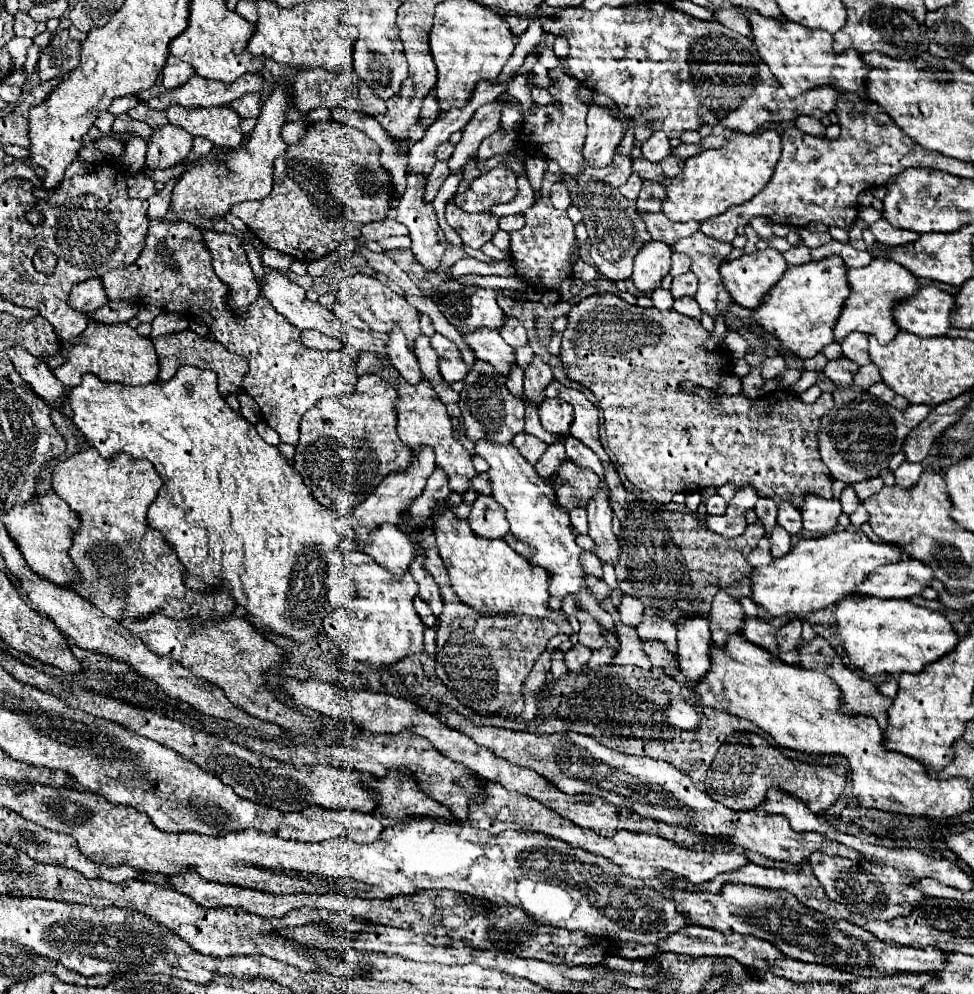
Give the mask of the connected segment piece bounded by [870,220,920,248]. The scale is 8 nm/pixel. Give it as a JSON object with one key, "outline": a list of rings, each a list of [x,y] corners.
{"outline":[[[878,220],[874,224],[870,224],[870,230],[874,232],[876,240],[884,246],[904,246],[904,244],[910,244],[910,242],[916,242],[916,238],[920,238],[918,234],[912,234],[910,230],[900,230],[900,228],[894,228],[892,224],[888,224],[886,220]]]}

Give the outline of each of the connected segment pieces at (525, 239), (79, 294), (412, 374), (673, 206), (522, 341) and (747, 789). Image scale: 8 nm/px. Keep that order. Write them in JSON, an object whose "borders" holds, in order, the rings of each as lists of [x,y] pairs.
{"borders":[[[[546,171],[543,176],[540,200],[530,206],[524,212],[526,224],[522,230],[510,232],[510,260],[516,268],[516,274],[526,280],[528,286],[544,288],[544,290],[558,290],[560,282],[572,276],[572,268],[568,264],[568,258],[574,250],[574,222],[566,216],[566,212],[560,212],[550,202],[550,187],[552,183],[559,182],[559,177]]],[[[100,278],[82,282],[76,288],[72,288],[68,294],[68,306],[72,306],[78,312],[84,312],[84,314],[98,310],[106,302],[108,302],[108,298],[104,294],[104,286],[102,286]]],[[[392,330],[392,334],[388,334],[388,336],[390,336],[390,342],[386,344],[386,348],[388,348],[388,356],[390,356],[392,366],[398,370],[398,374],[406,382],[418,384],[422,378],[422,372],[420,372],[414,352],[408,348],[404,334],[400,334],[398,330]]],[[[774,130],[762,134],[740,134],[730,132],[730,140],[720,150],[706,150],[686,160],[684,170],[675,178],[661,174],[659,163],[652,163],[644,157],[632,161],[632,170],[643,180],[654,180],[666,186],[666,204],[662,212],[672,222],[706,220],[726,212],[730,206],[738,206],[754,198],[770,182],[776,162],[780,160],[780,136]]],[[[508,318],[508,322],[504,324],[504,330],[500,330],[502,338],[506,344],[512,344],[514,348],[526,346],[528,338],[526,338],[526,330],[522,326],[522,322],[518,322],[516,318]]],[[[722,744],[708,774],[706,774],[706,794],[732,808],[732,810],[752,810],[766,800],[766,792],[770,788],[778,788],[794,798],[800,798],[814,814],[826,812],[842,794],[846,786],[846,770],[842,766],[820,768],[808,766],[798,760],[790,760],[782,756],[778,748],[772,746],[738,746],[738,744]]]]}

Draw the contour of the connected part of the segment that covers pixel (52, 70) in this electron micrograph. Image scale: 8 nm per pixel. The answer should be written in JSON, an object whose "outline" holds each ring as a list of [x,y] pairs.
{"outline":[[[58,30],[50,40],[50,44],[40,54],[38,60],[40,80],[46,82],[52,78],[60,78],[70,70],[74,70],[78,62],[78,52],[80,52],[80,42],[74,42],[68,36],[68,30]]]}

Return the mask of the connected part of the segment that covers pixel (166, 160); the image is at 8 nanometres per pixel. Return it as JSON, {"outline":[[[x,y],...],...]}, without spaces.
{"outline":[[[166,124],[154,130],[154,136],[148,142],[144,166],[150,170],[172,168],[178,162],[186,160],[190,150],[192,150],[192,136],[186,130],[180,130],[178,126]]]}

